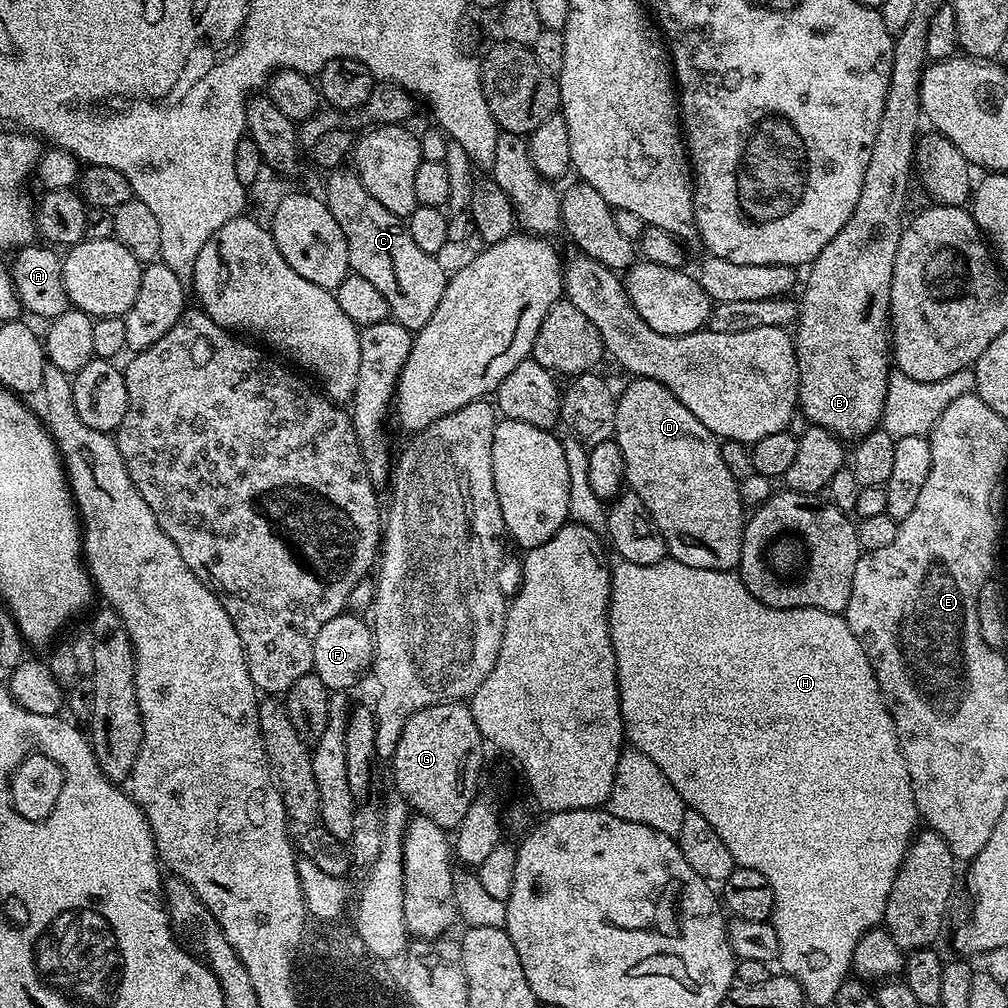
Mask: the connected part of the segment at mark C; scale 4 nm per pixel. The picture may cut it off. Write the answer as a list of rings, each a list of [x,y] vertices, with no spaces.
[[[340,166],[327,173],[328,181],[324,184],[322,199],[330,214],[334,214],[334,222],[338,222],[348,243],[348,267],[366,278],[366,282],[370,282],[370,286],[386,298],[395,323],[409,330],[418,330],[430,322],[430,314],[434,314],[438,302],[442,302],[449,273],[444,272],[436,256],[414,246],[407,223],[401,217],[390,214],[390,210],[386,210],[386,206],[382,206],[378,198],[373,198],[366,186],[362,186],[355,171],[346,167]]]

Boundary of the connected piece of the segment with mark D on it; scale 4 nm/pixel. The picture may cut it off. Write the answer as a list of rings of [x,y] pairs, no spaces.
[[[632,378],[627,382],[629,384],[625,386],[624,393],[620,392],[616,397],[616,417],[614,418],[614,426],[616,427],[614,441],[624,459],[624,478],[627,487],[635,496],[642,498],[646,510],[650,510],[650,514],[664,539],[667,555],[671,559],[682,562],[686,566],[694,566],[698,570],[733,571],[739,565],[740,555],[742,554],[746,509],[744,503],[740,500],[738,481],[732,477],[730,470],[726,470],[726,466],[722,462],[721,441],[713,436],[710,430],[706,430],[706,426],[702,426],[702,422],[698,422],[698,418],[694,418],[694,414],[690,414],[690,410],[686,410],[686,406],[682,406],[682,402],[678,402],[678,398],[674,398],[674,394],[670,394],[670,390],[666,390],[666,386],[662,386],[662,382],[641,380],[639,378]]]

